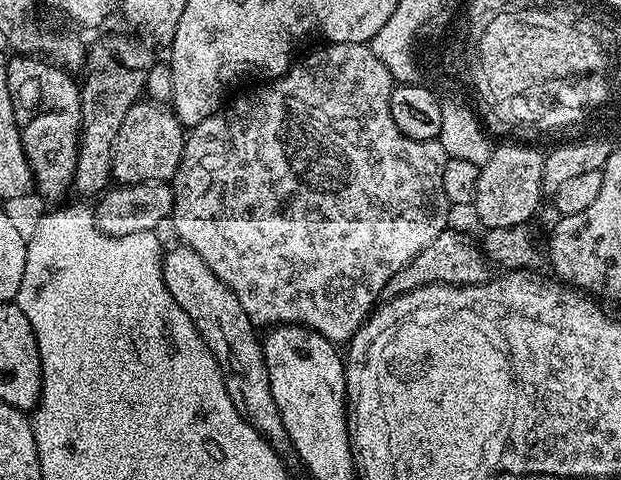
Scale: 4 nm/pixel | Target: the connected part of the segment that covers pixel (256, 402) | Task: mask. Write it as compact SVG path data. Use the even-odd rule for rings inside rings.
M185 245L177 246L165 252L162 261L164 285L168 285L168 291L172 293L176 305L180 305L184 313L188 313L192 325L196 325L212 357L216 357L226 381L228 397L232 397L232 405L236 405L240 417L244 417L244 421L248 421L252 429L259 431L274 446L275 451L289 452L290 438L284 429L276 397L272 397L270 369L264 361L262 339L257 335L259 332L256 325L248 317L248 313L244 313L244 305L240 305L236 293L232 293L232 289L228 289L228 285L224 285L224 281L220 281L220 277L216 277L212 269L208 269L204 257L200 257L196 249Z

